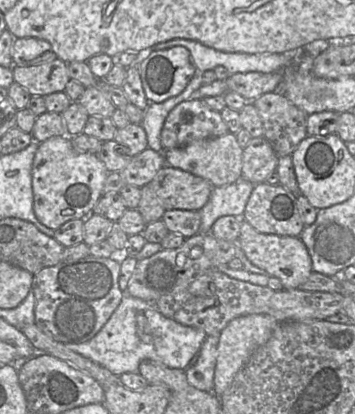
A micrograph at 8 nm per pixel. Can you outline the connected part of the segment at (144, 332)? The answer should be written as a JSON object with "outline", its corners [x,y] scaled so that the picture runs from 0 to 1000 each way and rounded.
{"outline":[[[349,710],[349,717],[301,780],[251,824],[183,831],[200,848],[304,891],[324,908],[389,901],[403,870],[428,870],[476,889],[524,894],[558,853],[583,809],[569,795],[513,785],[456,761],[406,725]]]}

